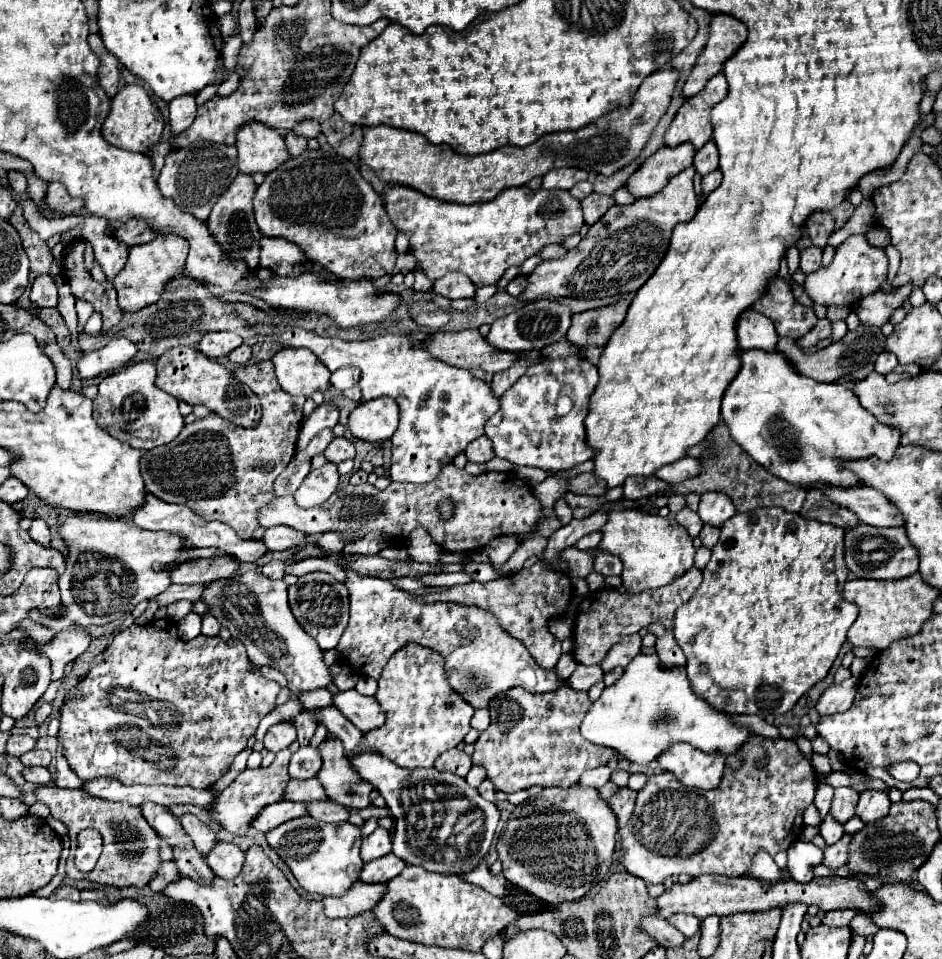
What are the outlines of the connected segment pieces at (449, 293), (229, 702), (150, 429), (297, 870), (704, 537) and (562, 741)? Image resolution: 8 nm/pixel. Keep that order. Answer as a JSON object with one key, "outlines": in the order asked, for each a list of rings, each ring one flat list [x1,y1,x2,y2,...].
{"outlines":[[[446,274,444,278,438,278,434,282,434,292,442,294,446,298,474,298,476,296,476,286,466,274]],[[168,618,152,620,144,626,132,624,130,628,118,632,110,646,102,652,102,662,94,664,90,672,84,676,84,680,76,686,76,694,66,700,60,708,60,730,58,730,58,742,62,746,62,754,68,760,72,772,76,772,78,778,84,782,104,776,116,776,124,786,136,786,136,784,164,784,164,786,192,786,192,788,212,788,218,778,222,778,238,752,246,748,246,742,250,736,254,736,260,720,276,708,276,696,280,692,280,684,266,680,258,670,254,670,254,664,246,656,246,648,240,640,222,640,220,636,198,636,194,640,182,640,176,632,176,624]],[[152,360,132,362,124,370,102,378,98,384,98,396,94,398,94,420,114,438,128,442,138,450,152,450,156,446,172,442,182,426,184,418,178,412,178,402,164,390,156,388,156,364]],[[294,818,292,822,280,824,276,830,268,830,266,842,276,854,288,864,298,884,310,892,320,896,340,896,344,894,360,876,364,862,360,860,360,828,344,822,344,824,326,824,320,820]],[[704,526,702,532,700,532,700,540,702,540,704,546,710,546,710,548,712,548,712,546,718,542,718,534,720,534,718,528,714,528,714,526]],[[568,684,560,686,552,694,528,694,526,690,520,690,520,688,506,690,490,702,492,722,490,722,488,730,484,730,478,738,478,742,474,744,476,750,474,750,472,762,484,766,494,788,502,790,506,794,518,792,518,790,524,790,530,786,568,788,568,786,578,782,578,778,584,770,606,766,608,760,612,756,616,756,614,750,608,750,604,746,596,746,596,744,582,738,580,722,586,716,590,704,592,702,588,700,586,692,576,692]]]}

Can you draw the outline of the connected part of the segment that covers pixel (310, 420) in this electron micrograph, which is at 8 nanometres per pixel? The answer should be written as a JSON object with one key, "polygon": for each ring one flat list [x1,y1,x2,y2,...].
{"polygon":[[328,402,328,404,320,404,312,416,308,416,304,422,302,422,302,428,300,428,300,434,298,434,298,448,306,448,306,442,310,442,312,434,322,430,322,428,332,428,338,424,338,408]]}

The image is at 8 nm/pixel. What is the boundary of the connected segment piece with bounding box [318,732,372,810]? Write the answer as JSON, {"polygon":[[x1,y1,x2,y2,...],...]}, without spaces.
{"polygon":[[328,732,326,740,318,746,318,752,324,760,322,770,318,772,318,780,322,782,330,800,356,810,370,806,368,796,372,786,364,782,356,770,352,770,340,739]]}

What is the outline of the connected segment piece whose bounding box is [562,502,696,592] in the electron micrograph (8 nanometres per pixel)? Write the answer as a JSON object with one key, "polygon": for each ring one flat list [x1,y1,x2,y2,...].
{"polygon":[[606,502,608,522,600,530,602,540,596,550,564,550,562,558,570,564,570,576,588,576,593,571,594,552,610,552,622,558,622,584,628,592,642,592,646,588,660,588,668,582,682,576,690,566,694,566,692,538,688,532,674,520,662,518,656,514,648,514,644,510,624,510,624,506,616,506,616,502]]}

